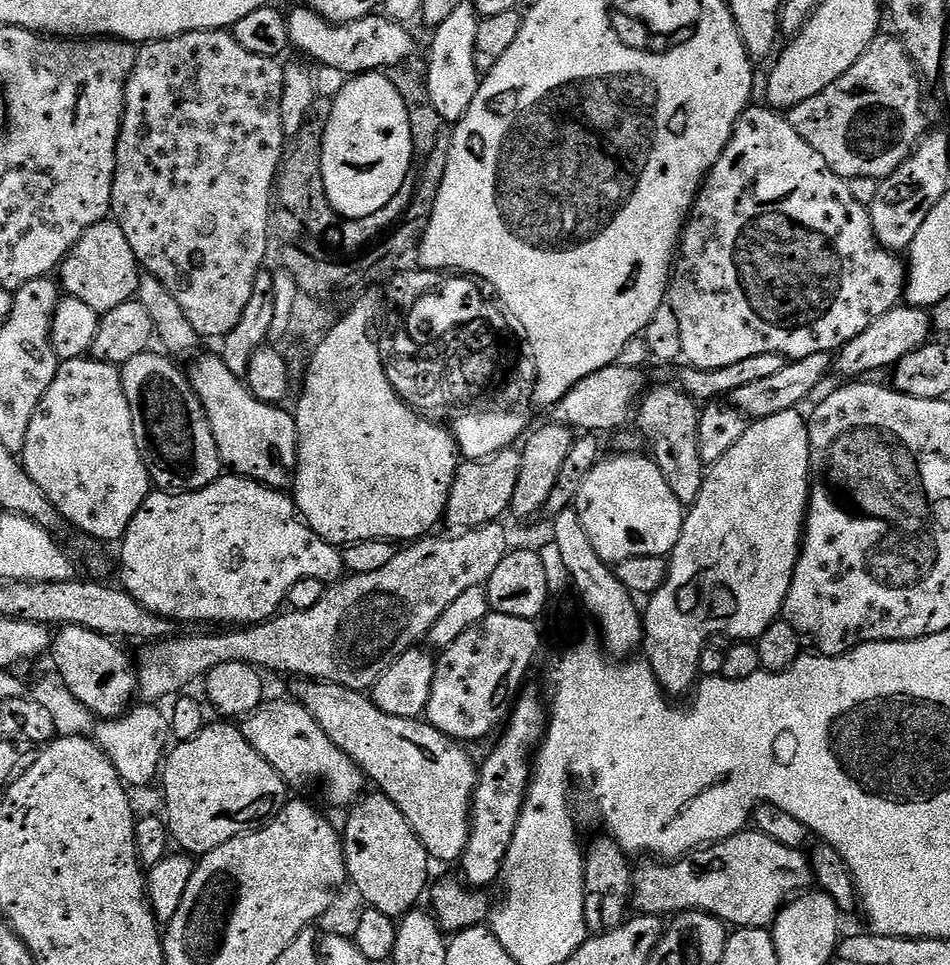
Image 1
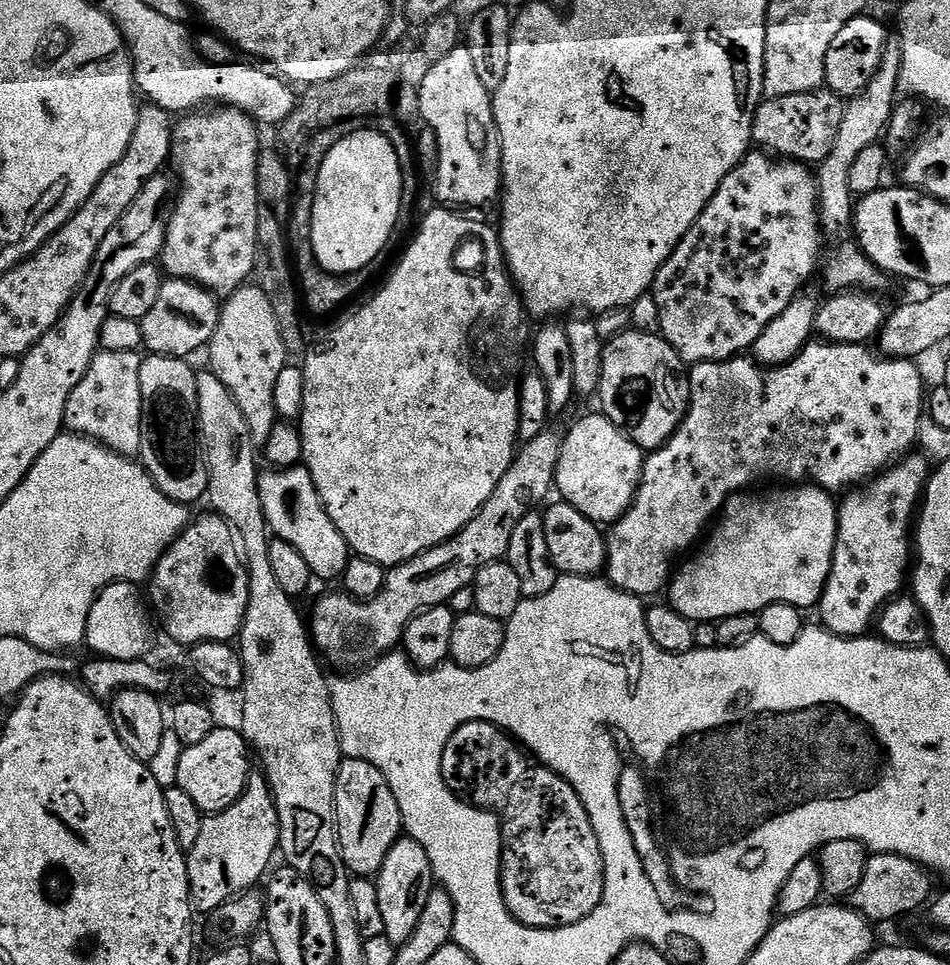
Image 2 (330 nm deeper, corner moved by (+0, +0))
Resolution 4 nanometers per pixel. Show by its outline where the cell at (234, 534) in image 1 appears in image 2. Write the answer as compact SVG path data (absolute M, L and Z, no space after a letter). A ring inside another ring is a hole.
M207 514L207 515L208 516L200 516L197 518L197 520L195 517L195 519L193 519L191 523L189 523L188 527L185 528L184 533L180 535L178 539L174 541L174 543L172 543L172 545L168 549L166 549L166 551L164 551L164 553L162 554L162 558L159 560L159 562L157 562L156 569L154 569L150 577L150 585L152 584L152 600L150 596L150 604L151 607L154 609L155 615L158 617L158 620L159 620L158 615L160 615L160 620L162 623L164 623L164 628L166 631L168 631L169 638L172 640L177 640L178 643L185 644L185 646L201 644L202 642L206 642L207 640L213 640L214 642L235 641L237 637L239 637L240 635L240 627L242 626L242 622L244 621L244 611L248 608L248 569L245 568L242 563L242 556L241 553L238 551L238 544L237 541L234 539L234 533L232 529L228 527L228 524L221 518L221 516L215 514Z

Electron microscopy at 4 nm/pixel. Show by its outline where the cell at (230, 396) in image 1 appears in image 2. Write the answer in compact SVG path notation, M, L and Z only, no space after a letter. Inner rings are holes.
M303 466L294 468L277 468L261 471L256 485L262 498L262 510L268 523L268 531L282 542L290 542L298 554L310 565L313 577L320 580L339 581L344 575L350 559L350 549L346 538L334 526L326 506L314 486L310 470Z

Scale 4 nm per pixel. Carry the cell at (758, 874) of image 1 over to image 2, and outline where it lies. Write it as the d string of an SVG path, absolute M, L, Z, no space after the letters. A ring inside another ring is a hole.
M877 852L869 855L866 874L862 874L862 882L858 882L858 890L854 890L850 897L851 907L865 920L880 924L887 920L899 921L902 916L916 912L933 899L933 873L905 856L893 852Z

